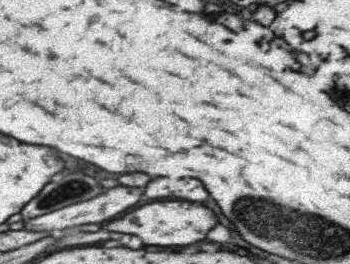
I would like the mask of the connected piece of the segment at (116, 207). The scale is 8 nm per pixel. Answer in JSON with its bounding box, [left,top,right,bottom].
[24,186,144,232]

